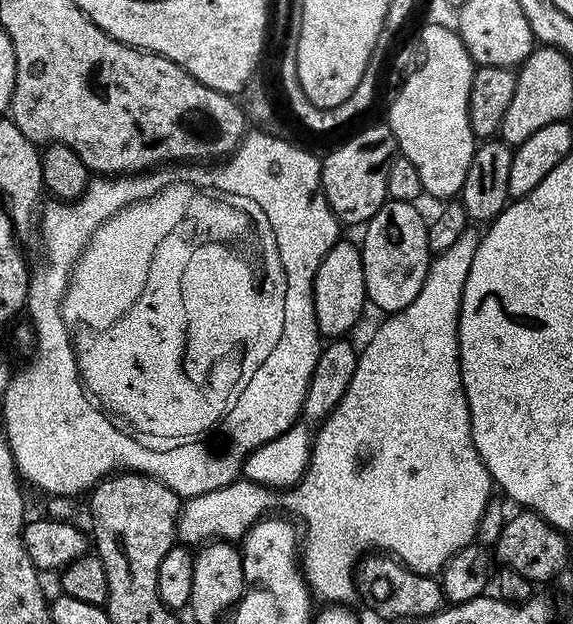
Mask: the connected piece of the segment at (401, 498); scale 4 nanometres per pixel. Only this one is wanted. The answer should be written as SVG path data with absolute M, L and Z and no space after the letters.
M468 226L461 231L458 239L449 248L443 249L440 256L431 261L428 265L428 277L424 280L422 290L418 290L418 298L410 302L398 314L400 324L384 324L372 336L372 341L359 353L354 370L354 378L348 384L348 388L334 407L325 415L322 423L315 429L312 441L312 451L308 454L308 469L299 484L287 489L283 493L285 513L293 512L295 519L302 526L302 571L311 595L320 602L348 602L354 591L354 580L348 576L320 576L320 540L336 556L341 556L344 560L352 560L363 557L373 550L383 550L391 554L396 560L400 561L405 567L419 572L424 576L432 576L439 573L444 568L448 560L460 549L471 545L477 535L480 519L484 513L490 493L490 477L488 467L482 462L478 450L472 441L472 423L468 421L468 403L464 397L464 387L460 381L460 345L458 343L458 333L460 331L460 299L464 293L464 283L466 274L470 268L473 254L476 247L480 245L481 233L475 227Z

